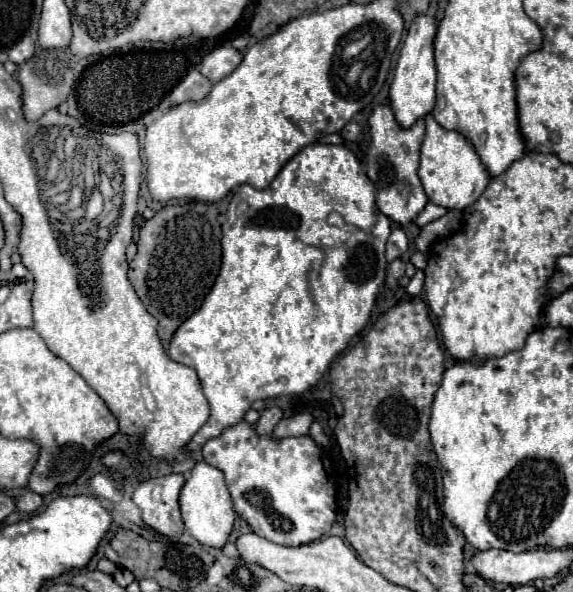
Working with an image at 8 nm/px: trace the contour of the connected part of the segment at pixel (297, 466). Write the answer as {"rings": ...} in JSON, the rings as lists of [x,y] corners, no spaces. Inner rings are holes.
{"rings":[[[239,422],[209,440],[201,454],[207,464],[225,474],[233,508],[255,534],[281,546],[301,546],[329,534],[337,518],[331,464],[311,436],[273,440],[271,436],[255,436],[247,422]],[[247,494],[265,496],[265,504],[251,504]],[[265,508],[271,510],[271,518]]]}

